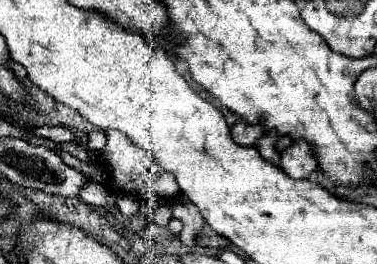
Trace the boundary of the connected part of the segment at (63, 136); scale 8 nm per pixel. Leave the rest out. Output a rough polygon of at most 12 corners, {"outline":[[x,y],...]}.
{"outline":[[38,127],[34,133],[56,143],[76,139],[66,127]]}

